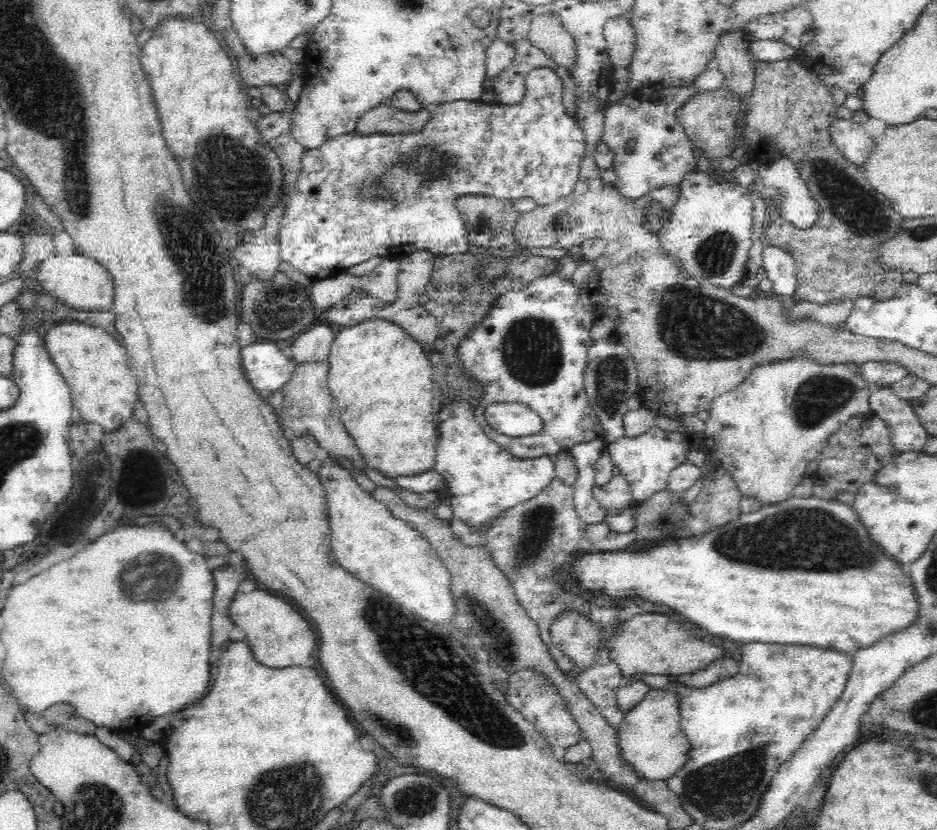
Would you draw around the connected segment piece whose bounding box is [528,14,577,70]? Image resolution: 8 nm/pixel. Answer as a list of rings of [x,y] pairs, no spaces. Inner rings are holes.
[[[542,14],[535,17],[529,25],[529,41],[544,50],[548,57],[555,58],[560,66],[566,66],[569,70],[576,62],[575,40],[559,23],[559,18],[551,14]]]

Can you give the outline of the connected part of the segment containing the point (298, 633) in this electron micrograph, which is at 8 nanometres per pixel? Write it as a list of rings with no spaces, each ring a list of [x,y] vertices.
[[[256,589],[246,593],[237,592],[230,603],[228,613],[232,624],[244,632],[244,640],[248,643],[252,656],[262,666],[268,668],[296,666],[306,662],[316,648],[316,638],[310,632],[308,623],[304,622],[304,619],[288,604],[268,596],[266,592]]]

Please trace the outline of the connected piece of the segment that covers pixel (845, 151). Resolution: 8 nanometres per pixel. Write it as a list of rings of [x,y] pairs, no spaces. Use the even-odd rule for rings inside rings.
[[[837,119],[831,126],[830,138],[840,154],[852,164],[863,168],[874,150],[874,141],[863,125],[850,119]]]

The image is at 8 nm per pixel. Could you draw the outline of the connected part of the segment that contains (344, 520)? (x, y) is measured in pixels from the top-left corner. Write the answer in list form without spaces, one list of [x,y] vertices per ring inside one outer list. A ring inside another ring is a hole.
[[[329,456],[321,461],[318,476],[325,490],[328,515],[330,515],[332,552],[336,556],[336,562],[360,582],[386,594],[402,608],[432,624],[451,629],[457,613],[451,591],[452,573],[436,554],[437,550],[432,549],[425,538],[410,526],[410,523],[394,518],[384,503],[376,501],[364,491],[347,469],[337,465],[334,457]]]

